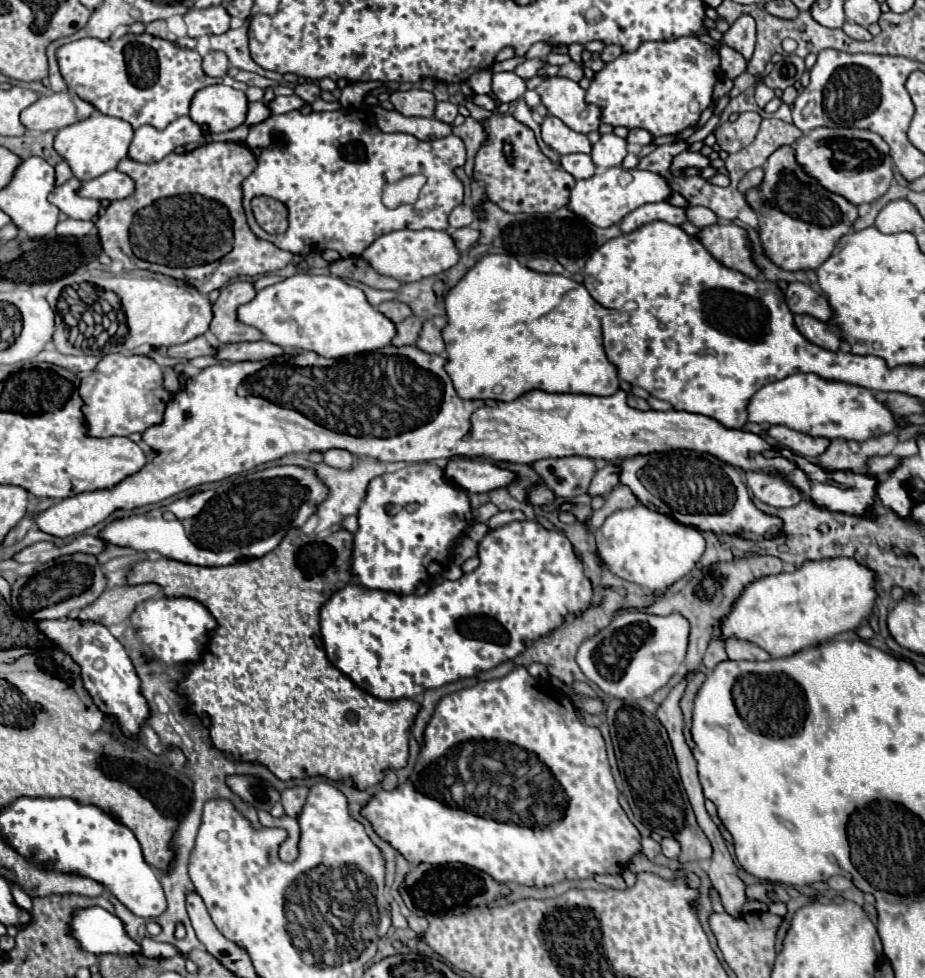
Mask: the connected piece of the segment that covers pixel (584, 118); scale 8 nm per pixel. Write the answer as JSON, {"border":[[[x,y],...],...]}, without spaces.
{"border":[[[533,77],[527,83],[527,89],[531,87],[541,95],[541,101],[549,113],[559,117],[573,131],[599,131],[601,111],[585,101],[585,91],[579,87],[579,83],[565,77]]]}

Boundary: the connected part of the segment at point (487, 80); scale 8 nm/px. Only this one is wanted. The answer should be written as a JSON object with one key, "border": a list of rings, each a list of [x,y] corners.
{"border":[[[479,71],[475,75],[469,77],[467,85],[473,89],[475,95],[481,95],[481,93],[491,93],[491,71]]]}

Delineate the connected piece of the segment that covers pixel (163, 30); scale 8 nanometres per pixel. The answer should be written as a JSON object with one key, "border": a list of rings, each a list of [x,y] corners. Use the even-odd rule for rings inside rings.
{"border":[[[153,21],[145,27],[145,31],[153,37],[161,37],[161,39],[167,39],[167,41],[177,41],[177,37],[167,29],[167,23],[165,21]]]}

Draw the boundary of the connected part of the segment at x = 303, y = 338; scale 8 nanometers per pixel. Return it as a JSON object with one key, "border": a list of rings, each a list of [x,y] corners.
{"border":[[[293,275],[261,289],[253,301],[239,307],[239,321],[257,327],[269,343],[285,351],[313,351],[333,359],[377,351],[395,337],[395,323],[371,307],[359,287],[333,275]]]}

